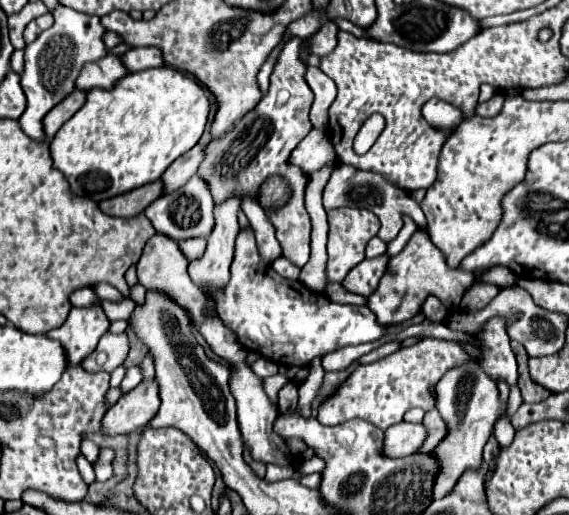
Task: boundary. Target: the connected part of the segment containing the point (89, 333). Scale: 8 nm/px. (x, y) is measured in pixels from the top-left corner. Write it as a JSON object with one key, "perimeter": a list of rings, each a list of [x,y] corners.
{"perimeter":[[[73,307],[67,321],[45,333],[51,339],[57,339],[65,353],[67,353],[67,365],[79,365],[87,355],[91,355],[101,339],[103,333],[109,329],[109,321],[101,307],[87,307],[79,309]]]}

